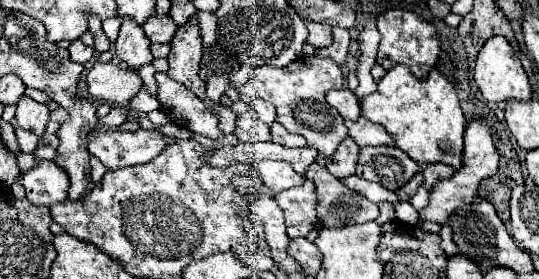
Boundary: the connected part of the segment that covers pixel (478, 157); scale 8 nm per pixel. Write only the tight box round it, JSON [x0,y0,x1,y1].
[420,122,498,224]

